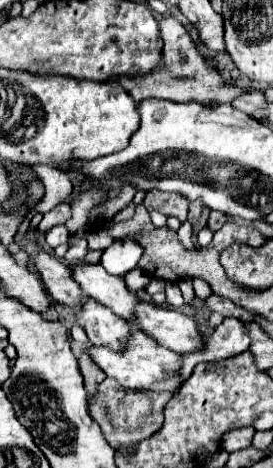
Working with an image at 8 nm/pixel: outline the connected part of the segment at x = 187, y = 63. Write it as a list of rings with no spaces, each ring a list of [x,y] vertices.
[[[163,17],[159,21],[159,31],[161,37],[165,41],[163,47],[163,69],[155,71],[155,75],[149,77],[137,77],[137,79],[127,79],[127,77],[119,77],[119,83],[127,89],[127,93],[135,99],[135,103],[147,99],[147,97],[155,97],[155,99],[169,99],[169,101],[217,101],[217,103],[231,103],[231,99],[235,99],[235,95],[247,93],[249,89],[241,89],[237,85],[229,85],[223,81],[221,73],[215,69],[205,67],[203,59],[197,55],[195,51],[195,43],[189,37],[187,29],[175,19],[175,17]]]

